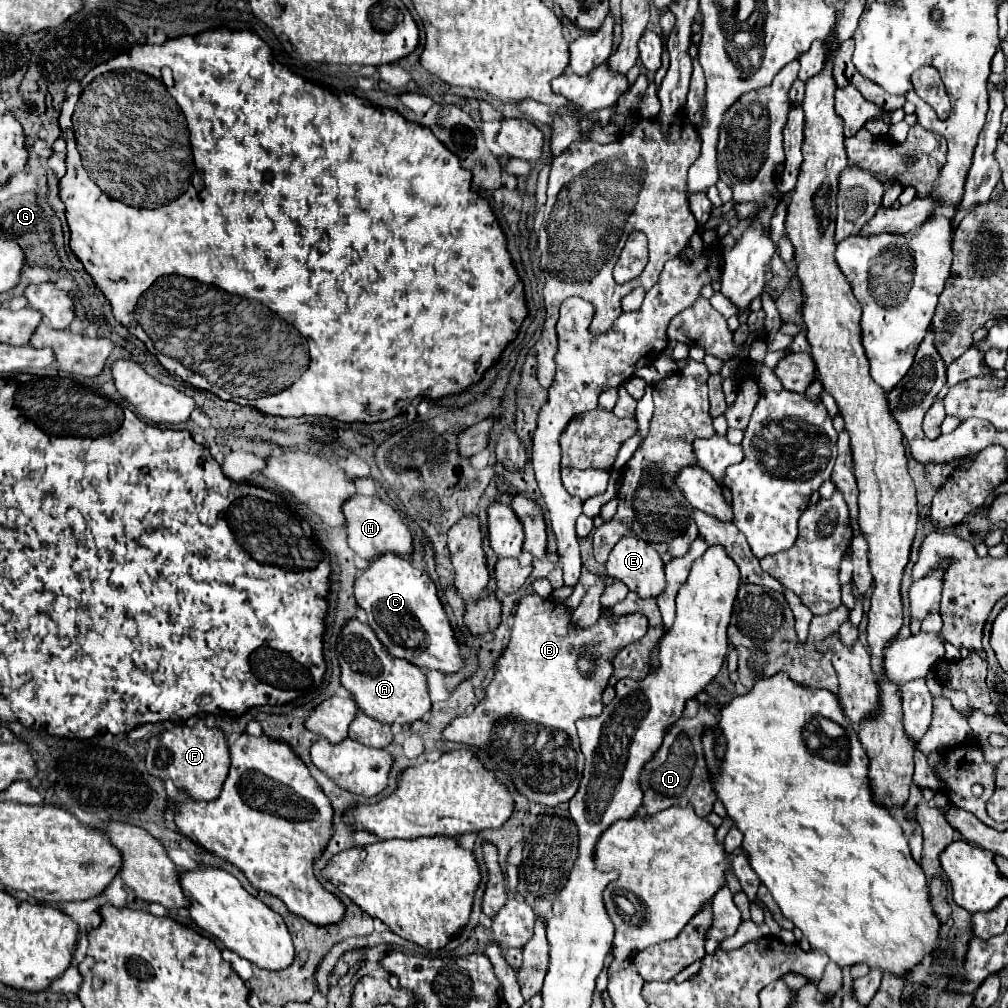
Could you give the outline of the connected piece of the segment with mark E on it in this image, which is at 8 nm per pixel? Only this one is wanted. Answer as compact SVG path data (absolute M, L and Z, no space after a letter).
M627 535L613 547L605 569L641 599L659 597L665 591L665 573L659 553L633 535Z

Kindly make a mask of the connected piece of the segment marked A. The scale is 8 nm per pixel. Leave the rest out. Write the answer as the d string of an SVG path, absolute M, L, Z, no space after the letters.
M353 619L343 627L337 643L337 659L341 663L341 683L353 693L353 699L365 715L389 725L411 725L423 721L429 713L431 699L425 673L403 659L389 655L369 625Z

